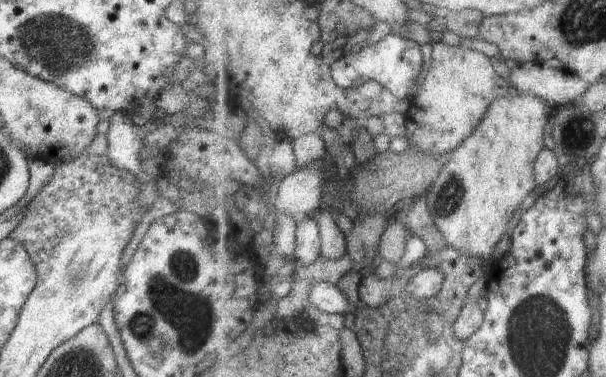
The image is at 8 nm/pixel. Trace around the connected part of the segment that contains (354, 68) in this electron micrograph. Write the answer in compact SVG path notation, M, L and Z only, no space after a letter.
M392 33L358 53L346 54L333 64L332 73L336 82L343 88L357 88L373 79L392 90L397 98L407 98L423 72L423 62L425 62L423 48L418 42Z

